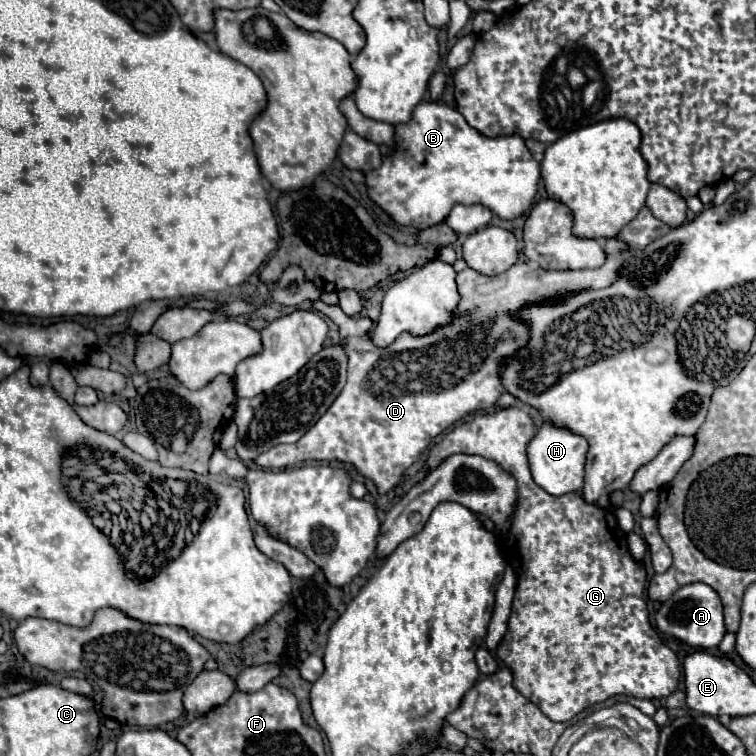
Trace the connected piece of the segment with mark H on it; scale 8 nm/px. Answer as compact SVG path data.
M543 422L543 426L535 432L527 448L529 464L533 480L553 496L561 496L567 492L577 492L583 488L583 474L585 474L585 454L587 454L587 440L579 434L573 434L567 428L559 428L551 422Z

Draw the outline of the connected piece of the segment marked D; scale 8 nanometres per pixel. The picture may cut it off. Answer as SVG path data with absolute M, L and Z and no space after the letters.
M607 238L603 244L605 250L605 264L595 270L571 270L571 272L549 272L543 268L535 268L529 262L513 264L507 272L501 276L481 276L479 272L473 272L471 268L465 268L457 274L457 290L461 294L461 300L457 308L453 310L451 322L445 326L435 328L433 332L425 336L399 336L391 346L377 348L371 344L367 332L371 330L373 322L369 318L349 318L341 306L331 306L321 300L313 300L313 308L321 314L329 316L337 326L341 334L341 344L347 350L349 356L349 368L347 368L347 384L341 390L341 394L335 398L331 408L315 422L315 426L301 436L293 444L279 444L271 450L259 454L253 462L261 468L281 470L281 468L293 468L307 460L317 462L331 462L339 460L345 464L351 464L363 478L371 480L377 486L379 494L387 494L393 490L399 482L405 470L431 446L435 436L443 434L449 426L453 426L457 420L465 418L465 414L489 410L495 406L495 402L505 394L505 388L501 384L501 374L505 370L503 360L509 356L515 356L521 348L529 344L529 324L519 318L519 312L533 304L557 304L567 294L579 294L585 290L599 290L615 284L623 274L625 264L633 258L629 246L619 238Z

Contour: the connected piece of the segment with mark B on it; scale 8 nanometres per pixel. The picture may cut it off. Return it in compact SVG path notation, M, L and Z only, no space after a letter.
M421 102L407 124L395 126L395 150L391 156L383 156L377 170L363 172L369 198L389 214L399 226L411 226L415 230L425 230L441 224L455 204L483 204L499 218L511 220L527 212L533 204L539 164L533 160L521 136L481 136L475 128L469 128L465 118L445 104Z

